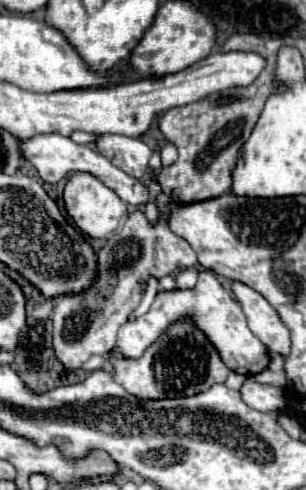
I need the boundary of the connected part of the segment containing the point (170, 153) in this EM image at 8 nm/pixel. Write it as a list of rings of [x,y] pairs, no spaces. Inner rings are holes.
[[[167,142],[161,148],[161,160],[163,160],[163,166],[171,166],[177,160],[177,148],[171,142]]]

